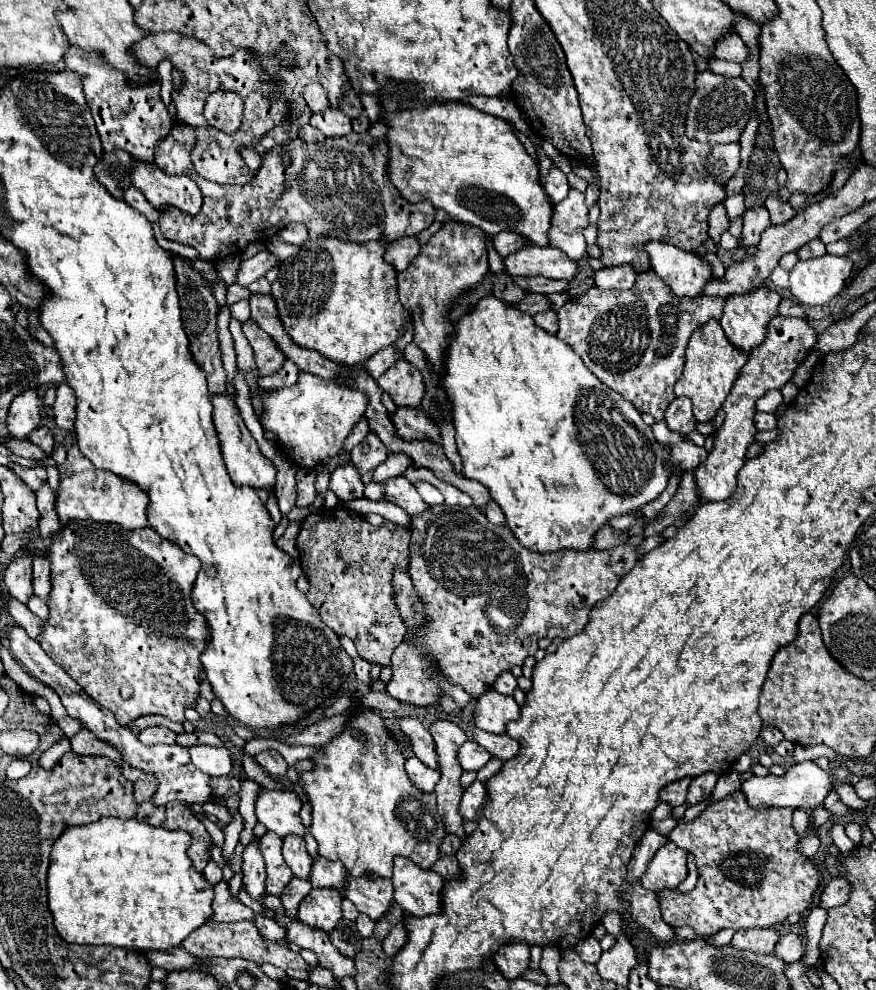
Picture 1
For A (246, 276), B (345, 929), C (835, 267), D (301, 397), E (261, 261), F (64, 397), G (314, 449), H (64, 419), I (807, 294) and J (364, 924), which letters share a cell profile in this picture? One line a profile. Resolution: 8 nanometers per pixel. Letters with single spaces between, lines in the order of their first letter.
A E
B
C I
D G
F H
J

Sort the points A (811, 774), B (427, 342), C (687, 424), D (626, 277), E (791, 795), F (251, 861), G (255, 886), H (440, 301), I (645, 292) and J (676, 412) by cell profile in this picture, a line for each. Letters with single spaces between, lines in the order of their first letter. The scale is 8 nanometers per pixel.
A E
B H
C J
D
F G
I

